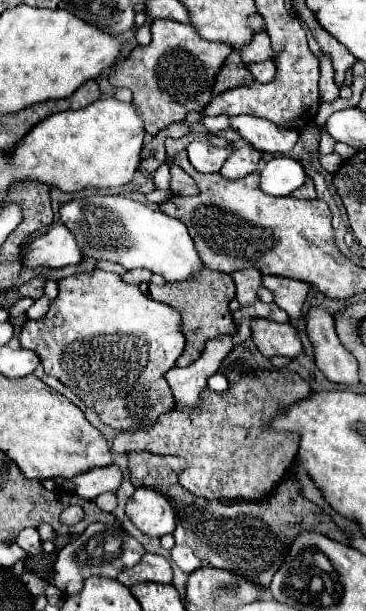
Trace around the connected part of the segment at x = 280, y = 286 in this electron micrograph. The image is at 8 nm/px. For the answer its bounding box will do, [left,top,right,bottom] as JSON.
[263,275,311,321]

